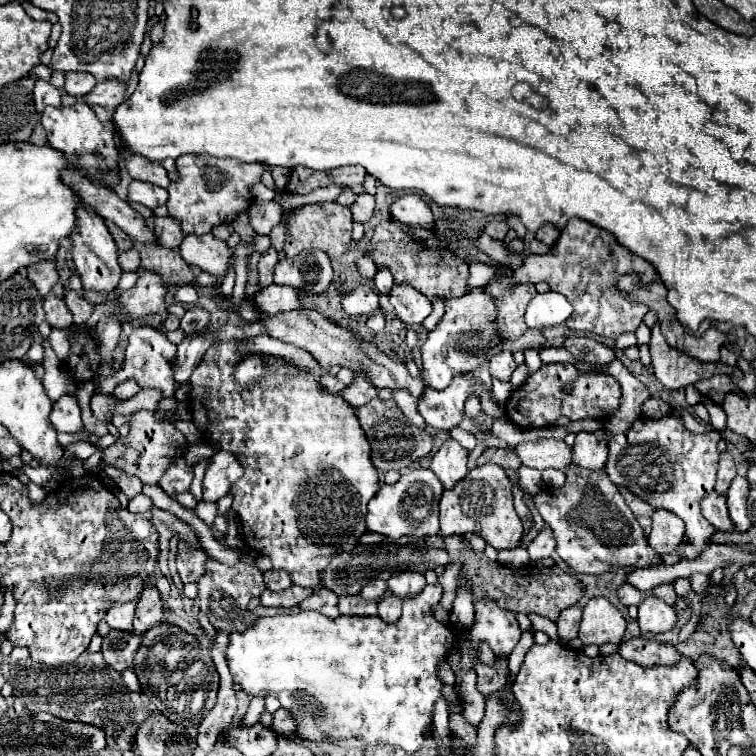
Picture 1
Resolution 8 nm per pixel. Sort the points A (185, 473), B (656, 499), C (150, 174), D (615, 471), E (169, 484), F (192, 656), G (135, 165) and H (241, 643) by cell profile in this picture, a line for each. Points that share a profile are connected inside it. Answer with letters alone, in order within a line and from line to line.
A E
B D
C G
F
H

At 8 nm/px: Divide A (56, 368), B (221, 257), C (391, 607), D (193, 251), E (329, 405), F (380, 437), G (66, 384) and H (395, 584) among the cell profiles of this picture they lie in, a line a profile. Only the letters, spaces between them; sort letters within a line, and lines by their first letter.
A G
B D
C
E
F
H

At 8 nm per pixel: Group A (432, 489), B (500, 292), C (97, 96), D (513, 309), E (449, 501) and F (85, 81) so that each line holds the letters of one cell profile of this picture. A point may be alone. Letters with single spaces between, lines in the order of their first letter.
A
B D
C
E
F

